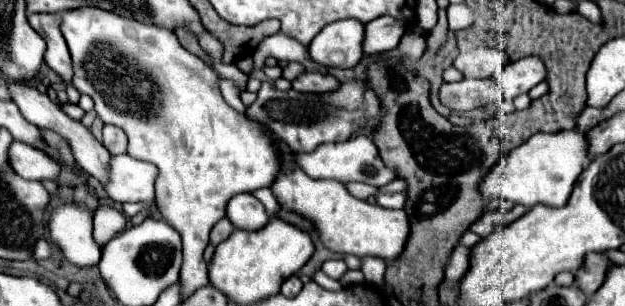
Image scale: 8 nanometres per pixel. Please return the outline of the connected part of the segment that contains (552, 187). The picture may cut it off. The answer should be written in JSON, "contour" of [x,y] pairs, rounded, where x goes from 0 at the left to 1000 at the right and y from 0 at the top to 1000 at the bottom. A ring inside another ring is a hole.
{"contour":[[[894,425],[894,431],[859,431],[853,438],[840,471],[814,497],[814,510],[805,510],[792,556],[786,556],[770,601],[773,641],[779,654],[789,654],[795,641],[808,654],[821,654],[824,667],[837,667],[843,680],[856,667],[888,667],[901,673],[907,667],[917,608],[926,582],[926,569],[936,549],[939,523],[939,425]]]}

